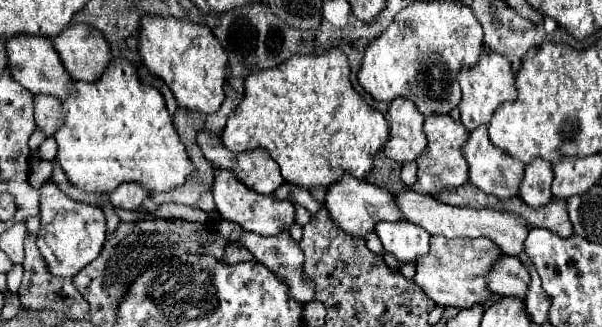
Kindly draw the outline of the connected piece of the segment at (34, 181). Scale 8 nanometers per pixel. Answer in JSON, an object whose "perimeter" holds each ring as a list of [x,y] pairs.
{"perimeter":[[[39,161],[39,163],[31,163],[31,169],[29,169],[29,185],[33,189],[39,189],[43,181],[47,181],[51,177],[51,171],[53,171],[53,165],[51,161]]]}

